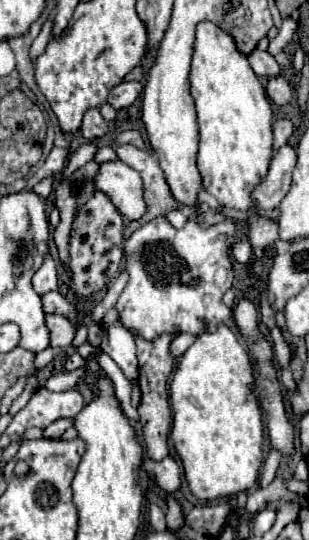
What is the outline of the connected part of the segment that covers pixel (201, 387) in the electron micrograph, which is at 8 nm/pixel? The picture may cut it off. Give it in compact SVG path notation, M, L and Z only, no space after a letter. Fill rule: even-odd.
M220 324L216 332L196 334L194 344L184 352L176 364L172 382L170 382L170 408L172 408L172 428L168 438L172 440L182 466L188 488L200 500L216 500L234 496L236 492L248 490L256 484L258 470L262 464L262 440L264 424L258 400L252 394L252 366L250 358L240 344L238 336L226 326Z

